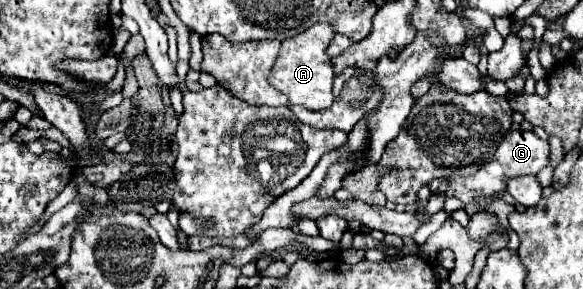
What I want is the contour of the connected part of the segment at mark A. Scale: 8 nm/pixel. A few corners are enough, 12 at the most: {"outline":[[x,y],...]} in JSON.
{"outline":[[310,26],[286,38],[270,86],[290,106],[332,106],[326,48],[336,32]]}

